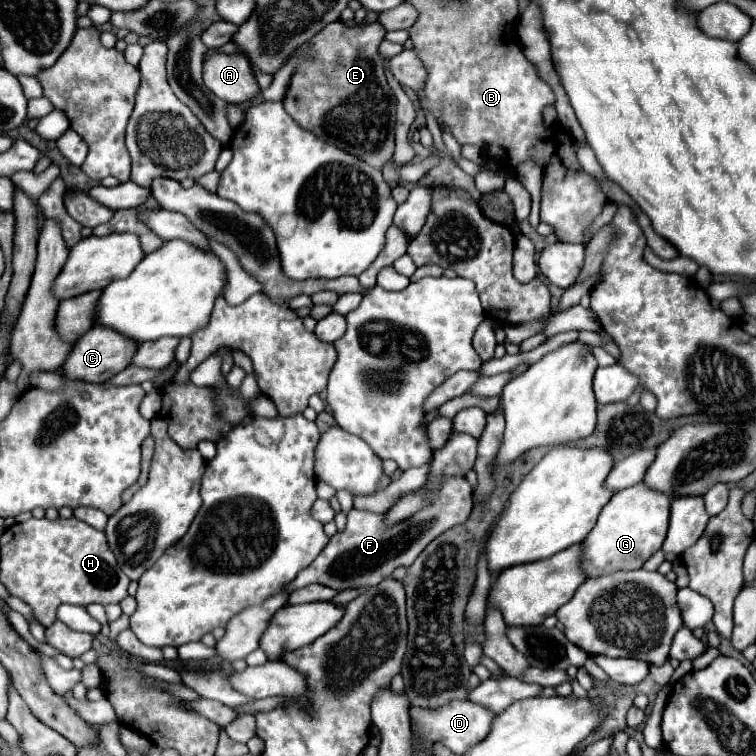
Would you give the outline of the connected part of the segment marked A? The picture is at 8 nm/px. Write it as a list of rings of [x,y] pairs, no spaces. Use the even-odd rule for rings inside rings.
[[[216,53],[206,59],[204,83],[226,103],[250,103],[262,93],[248,59],[242,55]]]

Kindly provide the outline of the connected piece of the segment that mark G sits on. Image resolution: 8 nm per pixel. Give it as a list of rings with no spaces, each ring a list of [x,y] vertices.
[[[642,483],[614,493],[612,499],[604,505],[594,529],[580,543],[582,545],[580,567],[586,573],[586,577],[596,579],[616,571],[642,569],[642,565],[658,549],[662,549],[668,529],[668,517],[670,517],[670,497],[660,495],[658,491],[652,491]]]

